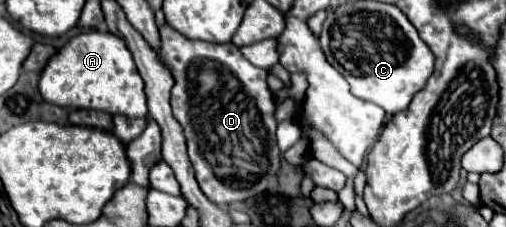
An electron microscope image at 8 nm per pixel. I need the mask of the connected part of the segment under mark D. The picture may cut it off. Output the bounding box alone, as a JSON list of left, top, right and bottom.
[159,23,281,205]

